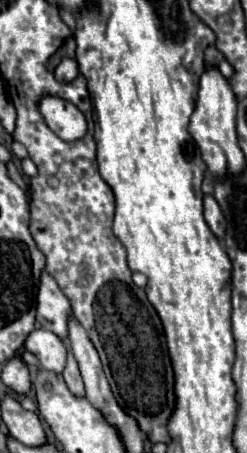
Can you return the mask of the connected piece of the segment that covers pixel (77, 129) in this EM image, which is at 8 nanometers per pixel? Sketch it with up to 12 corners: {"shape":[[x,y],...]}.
{"shape":[[68,100],[38,104],[48,128],[74,142],[86,134],[84,114]]}

